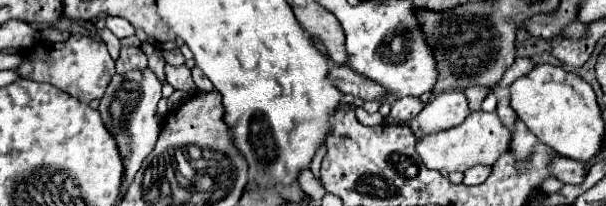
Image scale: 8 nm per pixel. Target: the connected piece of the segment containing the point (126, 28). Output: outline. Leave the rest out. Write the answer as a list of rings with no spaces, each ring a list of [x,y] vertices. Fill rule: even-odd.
[[[105,17],[105,23],[107,23],[107,29],[109,29],[113,35],[117,35],[119,39],[131,37],[131,35],[135,33],[133,25],[131,25],[127,19],[123,19],[123,17]]]

